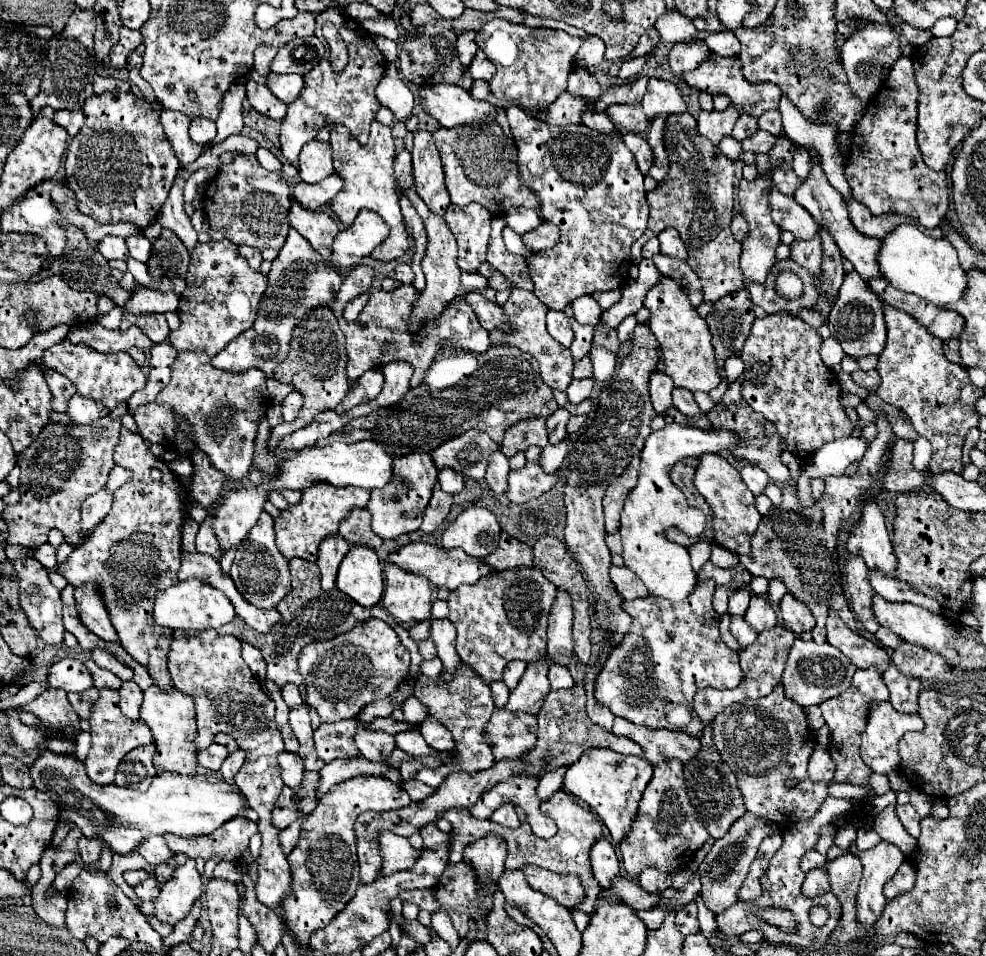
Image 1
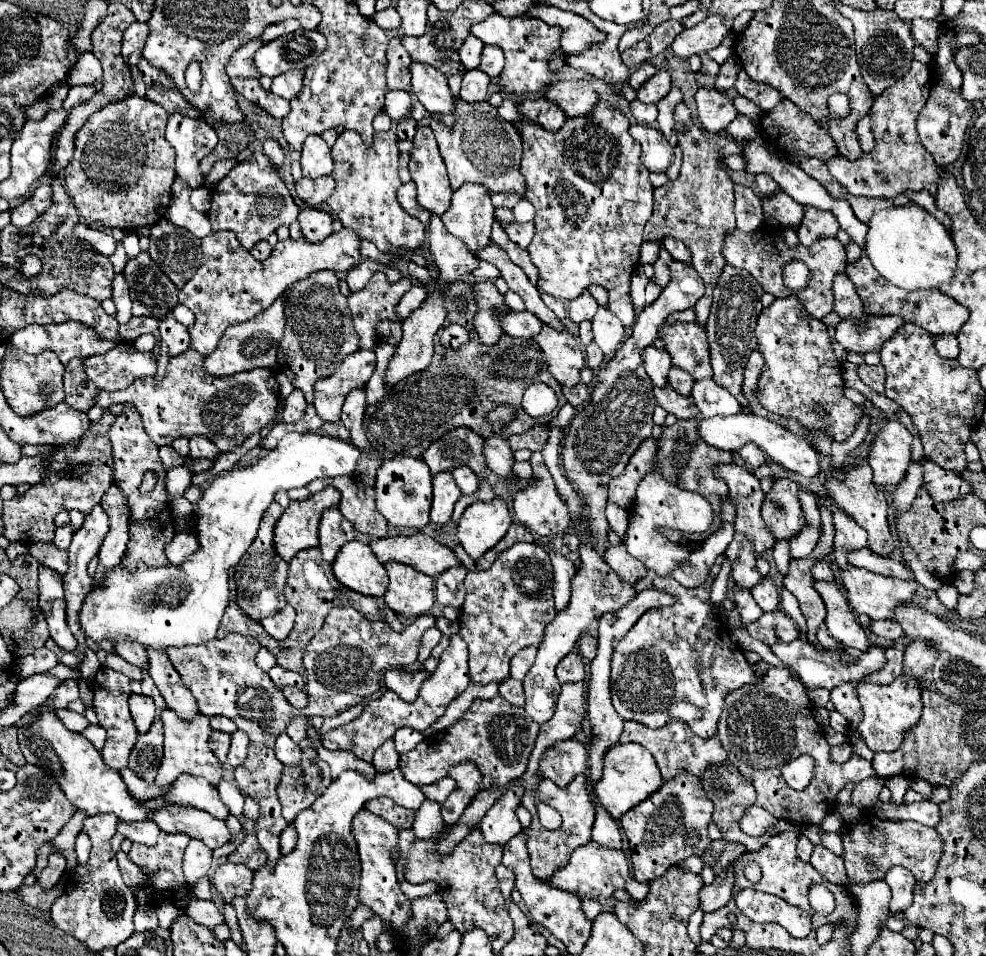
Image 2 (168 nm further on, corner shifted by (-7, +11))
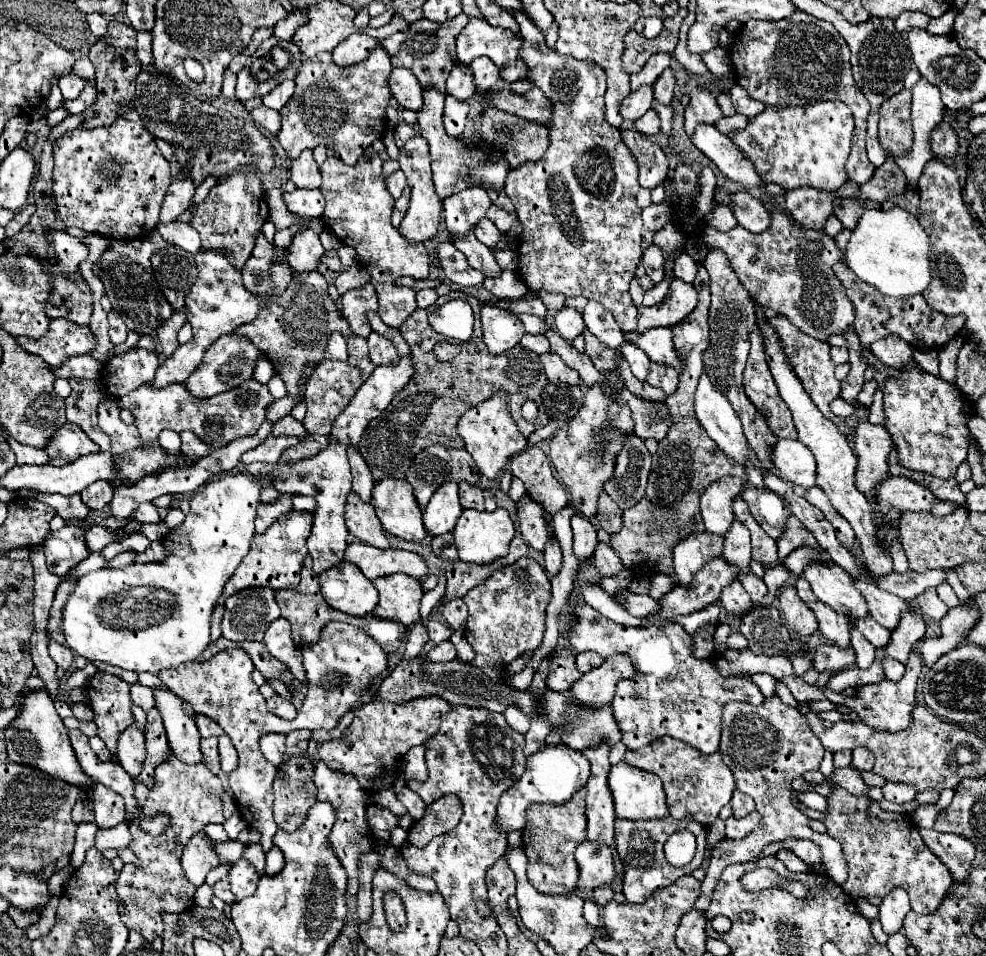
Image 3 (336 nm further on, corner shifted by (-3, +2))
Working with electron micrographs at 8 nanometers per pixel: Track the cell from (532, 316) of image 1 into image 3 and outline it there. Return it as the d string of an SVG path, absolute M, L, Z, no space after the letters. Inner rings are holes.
M543 354L541 356L541 362L543 362L543 368L545 368L545 374L547 374L547 380L553 382L553 384L579 384L579 374L575 370L571 370L559 356L555 354Z

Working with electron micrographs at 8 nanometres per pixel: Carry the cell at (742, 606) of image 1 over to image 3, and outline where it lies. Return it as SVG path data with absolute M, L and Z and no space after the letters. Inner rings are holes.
M733 520L731 528L727 530L725 538L725 546L723 546L723 558L733 564L739 570L749 570L749 562L751 562L751 542L749 542L749 532L743 524L739 524L739 520Z

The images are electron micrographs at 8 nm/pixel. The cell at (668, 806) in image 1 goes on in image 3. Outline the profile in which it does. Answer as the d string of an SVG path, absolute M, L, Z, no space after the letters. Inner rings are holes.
M667 816L663 820L615 820L615 848L617 854L623 862L623 894L627 898L627 902L631 904L643 904L643 900L647 900L653 892L657 892L659 888L665 888L669 884L673 884L677 878L691 874L693 870L697 870L703 862L705 856L705 846L707 846L707 834L705 828L691 820L691 818L683 818L683 820L675 820L673 816ZM687 828L689 832L695 834L697 838L697 852L695 858L681 868L673 868L671 864L667 864L665 854L663 854L663 844L665 840L677 832Z

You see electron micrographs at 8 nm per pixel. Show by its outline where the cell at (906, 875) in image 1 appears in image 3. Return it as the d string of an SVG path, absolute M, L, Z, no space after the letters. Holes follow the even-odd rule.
M903 888L891 890L879 904L879 922L885 934L895 934L903 926L903 918L909 912L909 896Z

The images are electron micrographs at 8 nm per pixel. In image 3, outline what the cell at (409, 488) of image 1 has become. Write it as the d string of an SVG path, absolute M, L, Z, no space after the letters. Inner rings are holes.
M385 478L377 482L371 504L385 532L413 542L419 542L427 536L421 510L415 502L411 486L405 480Z

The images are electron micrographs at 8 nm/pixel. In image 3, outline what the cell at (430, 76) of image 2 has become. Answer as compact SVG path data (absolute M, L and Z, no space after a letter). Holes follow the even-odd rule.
M393 68L391 76L387 78L387 84L389 84L393 98L397 100L397 104L401 108L407 108L407 110L421 108L421 104L423 104L421 86L411 72L407 72L405 68Z

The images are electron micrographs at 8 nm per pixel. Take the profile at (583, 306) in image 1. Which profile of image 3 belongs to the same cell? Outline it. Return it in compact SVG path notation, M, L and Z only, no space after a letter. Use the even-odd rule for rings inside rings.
M563 308L555 314L555 328L565 340L573 340L585 330L585 324L575 308Z

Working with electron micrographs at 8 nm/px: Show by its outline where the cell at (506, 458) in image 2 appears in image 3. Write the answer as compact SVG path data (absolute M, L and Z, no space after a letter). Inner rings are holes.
M497 392L495 396L487 398L485 402L477 404L469 412L465 412L465 416L459 420L457 432L465 442L465 450L473 456L479 472L487 478L497 478L503 472L503 468L507 466L507 462L515 454L523 452L527 448L527 440L517 430L517 424L509 414L507 396L503 396L503 392Z

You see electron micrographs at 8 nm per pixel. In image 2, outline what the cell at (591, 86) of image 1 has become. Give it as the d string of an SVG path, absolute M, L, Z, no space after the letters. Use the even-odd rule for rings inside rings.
M587 79L575 81L555 81L547 93L547 99L557 103L567 117L579 117L593 113L595 105L599 103L599 93L591 87Z

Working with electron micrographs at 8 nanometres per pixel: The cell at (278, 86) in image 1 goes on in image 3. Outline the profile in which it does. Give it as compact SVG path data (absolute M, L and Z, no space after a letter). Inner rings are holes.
M283 80L281 84L277 84L267 96L263 96L263 104L267 108L273 108L273 110L281 110L289 98L293 96L293 90L295 90L295 82L293 80Z

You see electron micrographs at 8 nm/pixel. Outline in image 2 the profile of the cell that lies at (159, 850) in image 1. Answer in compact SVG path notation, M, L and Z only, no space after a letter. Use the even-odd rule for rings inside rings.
M135 821L135 823L119 823L117 827L119 833L123 833L127 839L131 839L133 843L143 843L143 845L155 845L159 839L159 827L153 821Z

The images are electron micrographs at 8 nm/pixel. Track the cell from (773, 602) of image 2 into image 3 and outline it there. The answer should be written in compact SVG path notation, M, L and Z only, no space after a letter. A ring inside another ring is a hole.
M747 572L747 576L737 576L739 582L743 584L743 588L747 590L747 594L751 596L753 602L759 602L767 596L767 586L761 578L757 578L753 572Z

